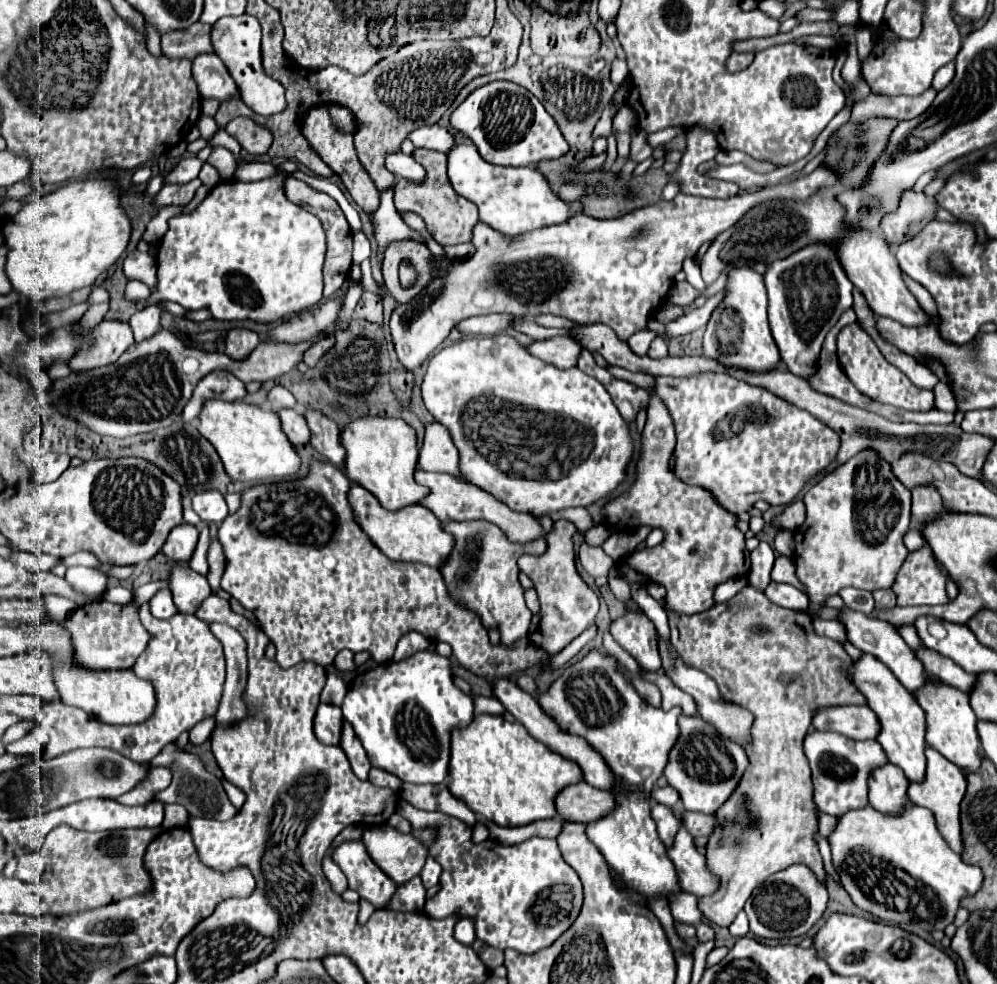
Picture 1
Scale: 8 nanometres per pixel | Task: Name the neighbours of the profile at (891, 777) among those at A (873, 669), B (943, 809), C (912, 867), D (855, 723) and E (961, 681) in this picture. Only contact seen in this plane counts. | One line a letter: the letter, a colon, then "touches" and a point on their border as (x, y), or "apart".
A: touches (900, 769)
B: touches (906, 791)
C: touches (887, 813)
D: apart
E: apart

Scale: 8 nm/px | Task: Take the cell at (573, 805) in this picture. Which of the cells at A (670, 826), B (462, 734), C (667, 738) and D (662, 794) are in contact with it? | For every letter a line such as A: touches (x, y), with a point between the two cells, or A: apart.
A: apart
B: touches (558, 793)
C: touches (607, 813)
D: apart

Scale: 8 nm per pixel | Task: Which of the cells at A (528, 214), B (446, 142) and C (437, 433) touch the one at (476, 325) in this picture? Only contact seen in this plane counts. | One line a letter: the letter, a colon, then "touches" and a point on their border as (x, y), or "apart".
A: apart
B: apart
C: apart

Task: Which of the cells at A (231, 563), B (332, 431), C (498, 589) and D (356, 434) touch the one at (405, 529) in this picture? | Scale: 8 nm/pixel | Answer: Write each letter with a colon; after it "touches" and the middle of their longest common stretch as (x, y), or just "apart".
A: touches (374, 542)
B: apart
C: touches (453, 544)
D: touches (379, 501)

